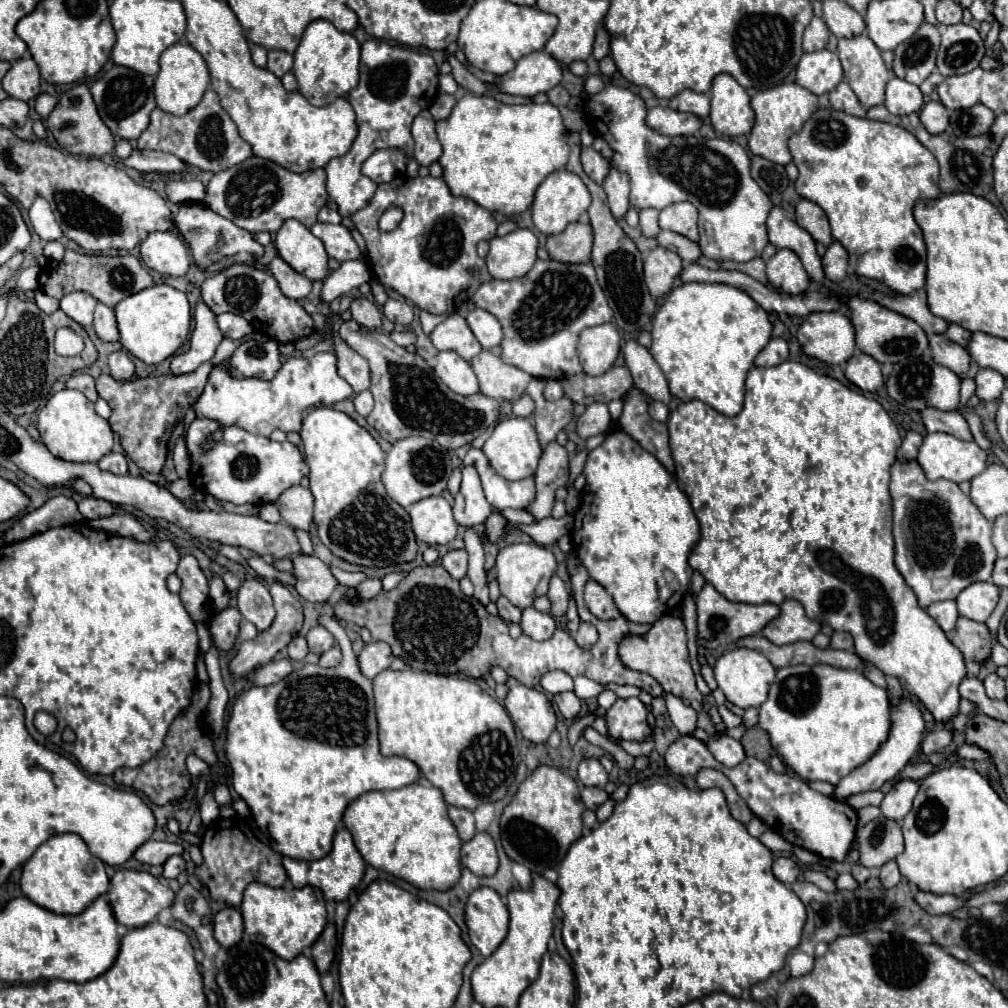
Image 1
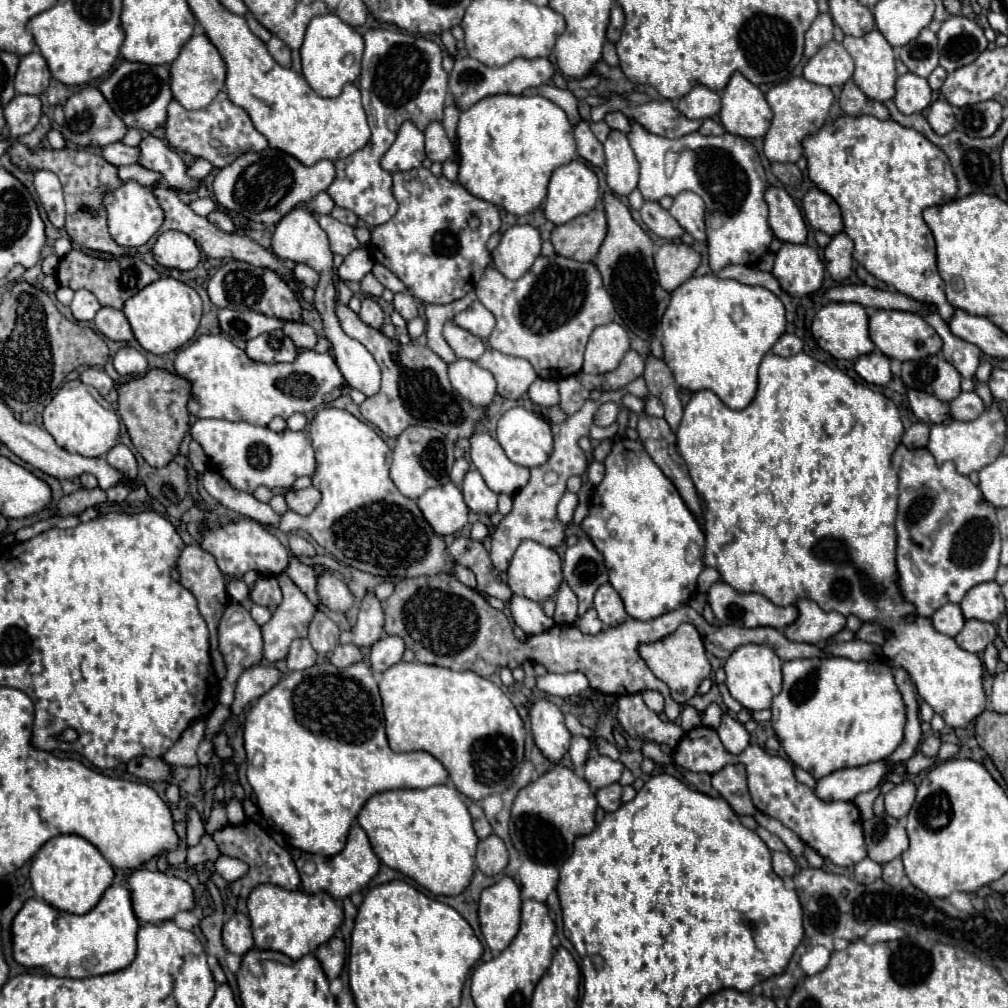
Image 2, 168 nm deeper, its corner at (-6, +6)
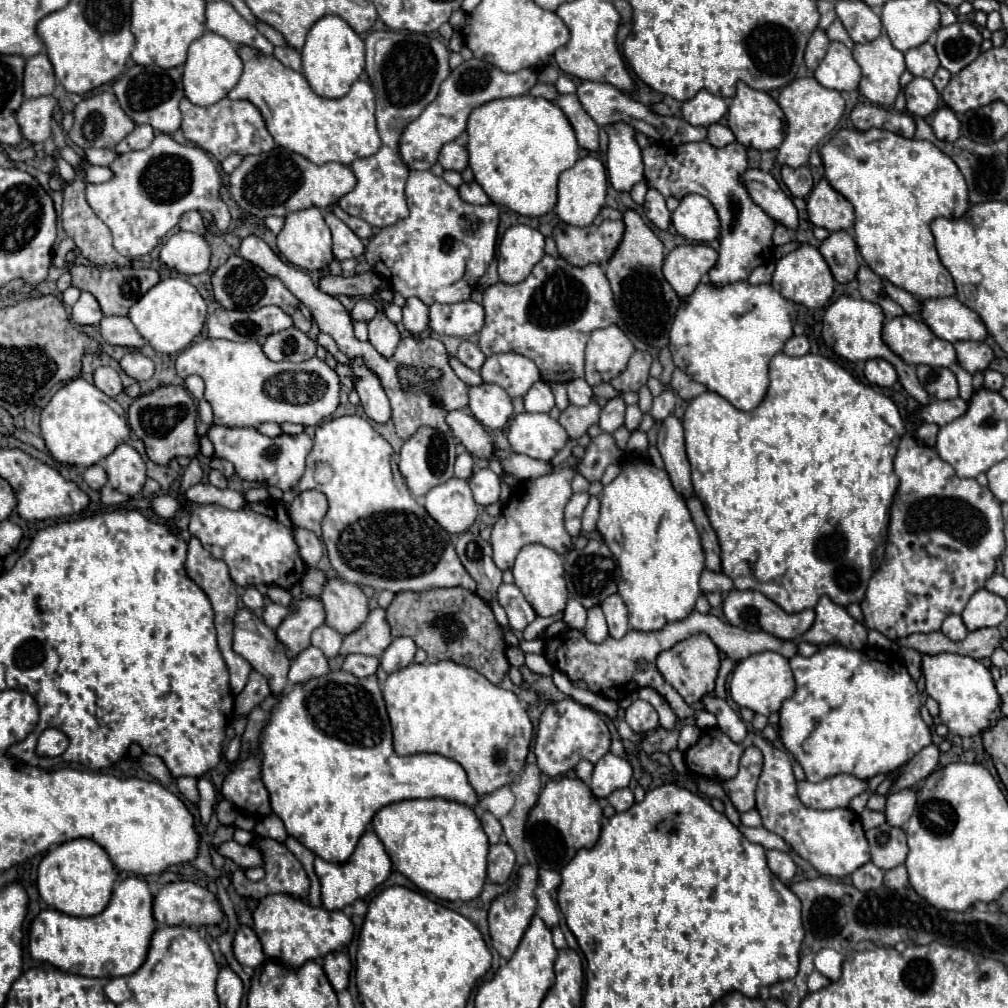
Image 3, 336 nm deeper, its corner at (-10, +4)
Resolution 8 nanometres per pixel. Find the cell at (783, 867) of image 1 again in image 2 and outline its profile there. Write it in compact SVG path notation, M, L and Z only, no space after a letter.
M772 852L772 868L780 878L794 876L796 862L788 852Z

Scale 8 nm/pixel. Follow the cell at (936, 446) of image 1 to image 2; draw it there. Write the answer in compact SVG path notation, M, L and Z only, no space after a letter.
M992 404L988 410L984 410L984 414L972 422L950 422L950 424L934 424L930 426L930 442L928 442L928 450L934 456L936 464L942 466L944 462L952 460L956 462L956 470L964 476L968 476L970 472L978 472L984 466L992 464L1000 454L1002 448L1006 444L1006 420L1000 412L1000 408L996 404Z

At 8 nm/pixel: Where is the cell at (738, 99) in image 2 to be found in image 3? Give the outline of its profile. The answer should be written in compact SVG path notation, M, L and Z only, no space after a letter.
M738 82L736 96L728 110L728 126L734 132L736 142L752 150L776 150L784 140L784 112L780 104L768 92L754 90L744 82Z

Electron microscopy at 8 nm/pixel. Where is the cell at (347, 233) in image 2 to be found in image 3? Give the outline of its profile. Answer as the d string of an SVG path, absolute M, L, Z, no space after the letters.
M326 212L324 220L326 220L328 228L332 230L332 242L334 242L332 252L334 252L336 260L360 258L364 254L364 244L340 218L336 218L332 212Z

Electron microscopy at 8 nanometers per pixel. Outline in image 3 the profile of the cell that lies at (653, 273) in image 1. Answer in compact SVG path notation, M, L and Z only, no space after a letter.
M682 244L676 246L664 260L664 276L670 282L670 286L678 292L680 298L686 298L694 292L694 288L700 284L702 274L706 274L718 260L718 252L706 244Z

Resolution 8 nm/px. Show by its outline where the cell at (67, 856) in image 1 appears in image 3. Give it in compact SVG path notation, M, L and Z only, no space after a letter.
M88 838L70 840L48 850L38 866L38 892L42 900L58 912L70 916L100 914L110 902L114 880L116 870L110 858L106 856L106 850Z

